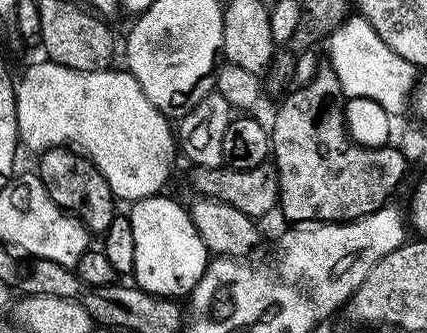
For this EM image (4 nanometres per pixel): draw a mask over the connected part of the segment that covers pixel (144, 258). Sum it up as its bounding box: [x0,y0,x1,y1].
[129,194,208,297]

